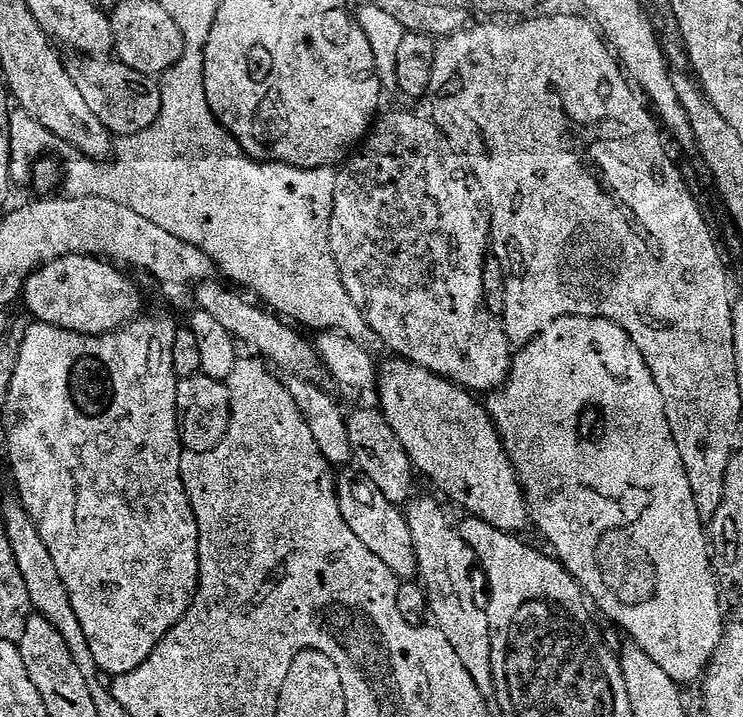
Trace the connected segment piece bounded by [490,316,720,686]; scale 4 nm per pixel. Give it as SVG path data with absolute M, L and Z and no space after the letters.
M567 316L558 322L554 322L547 330L540 333L531 344L523 349L524 352L515 357L514 371L510 377L510 381L503 388L499 389L491 397L490 415L496 421L496 426L500 431L500 438L504 441L504 446L508 450L508 455L512 457L512 464L516 467L516 474L520 478L521 484L524 485L524 495L530 505L531 515L534 517L534 524L540 527L545 538L552 543L551 551L554 553L555 559L561 561L565 568L568 569L570 575L582 585L584 591L594 601L595 607L600 608L612 620L624 624L624 628L630 635L636 639L635 644L641 651L650 654L650 658L654 658L654 662L658 662L658 666L662 666L662 670L666 670L666 674L670 674L670 678L681 686L687 686L691 680L699 681L704 675L704 671L708 664L712 662L711 655L713 653L713 645L716 644L717 636L720 636L720 612L716 603L716 588L713 587L712 576L709 575L708 551L705 549L704 534L700 528L700 520L697 519L695 504L692 502L692 493L689 492L688 480L691 474L684 465L684 459L680 453L680 442L676 439L673 421L670 419L670 409L668 402L665 400L660 384L656 381L656 376L650 370L650 366L646 362L646 358L642 354L642 350L630 338L630 334L626 334L626 330L622 330L622 326L618 326L609 320L602 318L594 318L591 320L589 316Z

